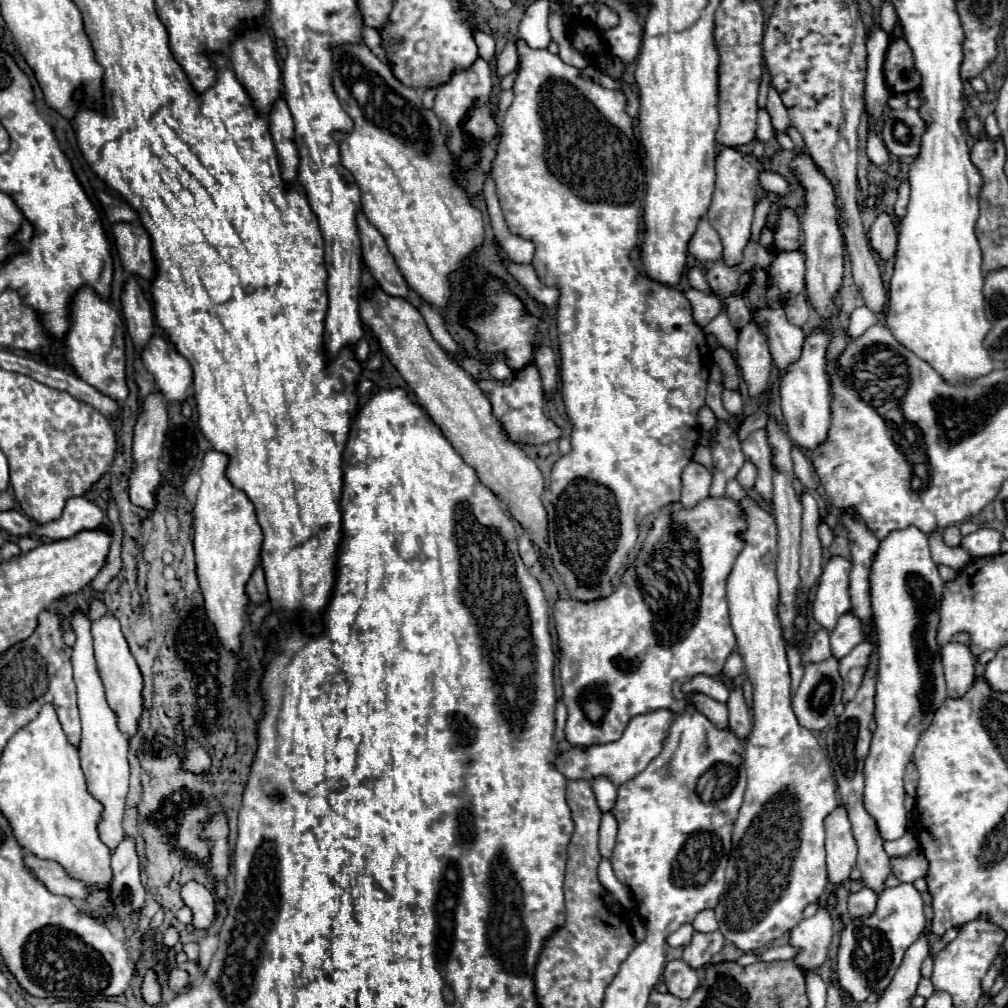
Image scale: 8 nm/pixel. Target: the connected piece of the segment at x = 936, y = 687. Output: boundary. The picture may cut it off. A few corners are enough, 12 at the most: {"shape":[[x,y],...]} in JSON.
{"shape":[[917,527],[871,569],[877,729],[863,807],[907,831],[905,767],[947,699],[945,583]]}

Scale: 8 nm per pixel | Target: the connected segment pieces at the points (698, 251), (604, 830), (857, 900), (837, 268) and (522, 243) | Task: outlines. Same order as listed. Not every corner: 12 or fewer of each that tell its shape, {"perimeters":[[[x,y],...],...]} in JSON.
{"perimeters":[[[705,217],[687,245],[701,263],[721,257],[717,231]],[[603,813],[599,827],[599,851],[611,857],[617,835],[617,821]],[[863,887],[849,895],[849,917],[873,915],[877,893]],[[807,153],[791,163],[807,297],[829,319],[843,279],[835,191]],[[485,183],[485,201],[497,241],[513,263],[531,263],[535,245],[513,235],[503,219],[495,185]]]}

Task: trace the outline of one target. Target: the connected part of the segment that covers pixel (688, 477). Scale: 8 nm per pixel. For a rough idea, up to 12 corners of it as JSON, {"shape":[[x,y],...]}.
{"shape":[[691,461],[683,471],[681,505],[709,495],[711,473]]}

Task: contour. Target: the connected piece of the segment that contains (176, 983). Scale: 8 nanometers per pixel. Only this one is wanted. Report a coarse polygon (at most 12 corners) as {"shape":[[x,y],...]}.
{"shape":[[177,969],[169,971],[169,989],[183,993],[189,975]]}

